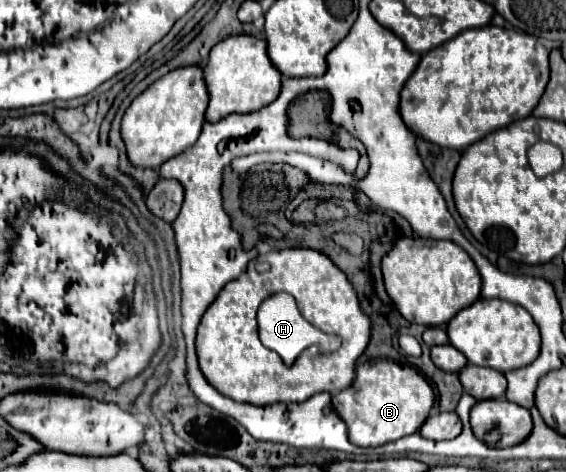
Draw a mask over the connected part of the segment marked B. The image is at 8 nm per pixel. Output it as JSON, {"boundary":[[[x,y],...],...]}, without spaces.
{"boundary":[[[369,359],[361,363],[351,387],[333,395],[333,407],[347,425],[349,441],[357,447],[377,447],[417,433],[433,401],[431,385],[415,367],[399,365],[389,359]]]}

